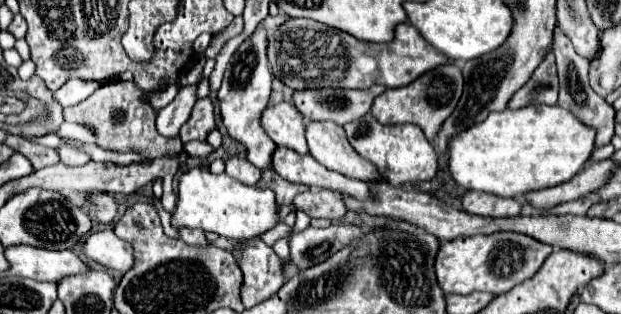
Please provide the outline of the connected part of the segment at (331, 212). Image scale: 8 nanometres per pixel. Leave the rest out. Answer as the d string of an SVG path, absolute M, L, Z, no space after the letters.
M311 188L293 200L297 210L307 212L311 218L329 218L339 220L347 214L347 206L343 198L335 192L327 192L323 188Z

